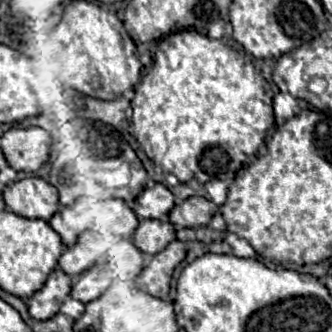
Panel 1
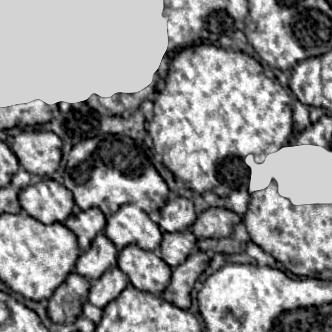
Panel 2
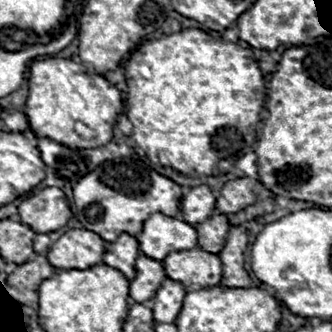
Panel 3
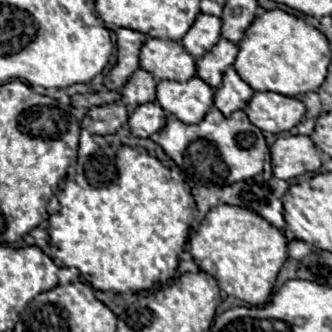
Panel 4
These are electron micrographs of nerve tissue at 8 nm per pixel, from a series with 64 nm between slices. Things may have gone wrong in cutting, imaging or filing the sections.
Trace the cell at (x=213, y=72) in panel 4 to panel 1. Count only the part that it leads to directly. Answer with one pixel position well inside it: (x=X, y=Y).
(x=83, y=256)

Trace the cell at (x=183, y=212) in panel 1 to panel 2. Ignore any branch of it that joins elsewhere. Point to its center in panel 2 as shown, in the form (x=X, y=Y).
(x=214, y=223)

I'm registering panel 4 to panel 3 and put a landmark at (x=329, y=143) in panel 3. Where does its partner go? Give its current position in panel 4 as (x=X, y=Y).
(x=3, y=143)

